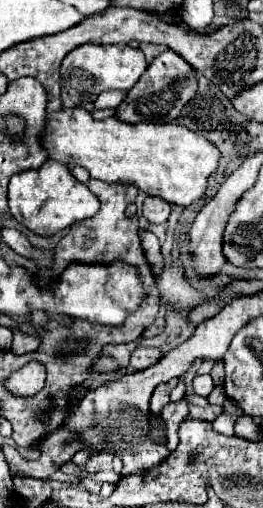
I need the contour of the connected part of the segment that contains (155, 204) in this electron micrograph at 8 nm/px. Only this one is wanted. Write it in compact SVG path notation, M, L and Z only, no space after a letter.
M147 197L143 201L143 217L149 221L149 223L165 223L167 217L169 217L169 211L171 211L171 205L163 199L155 199L155 197Z

